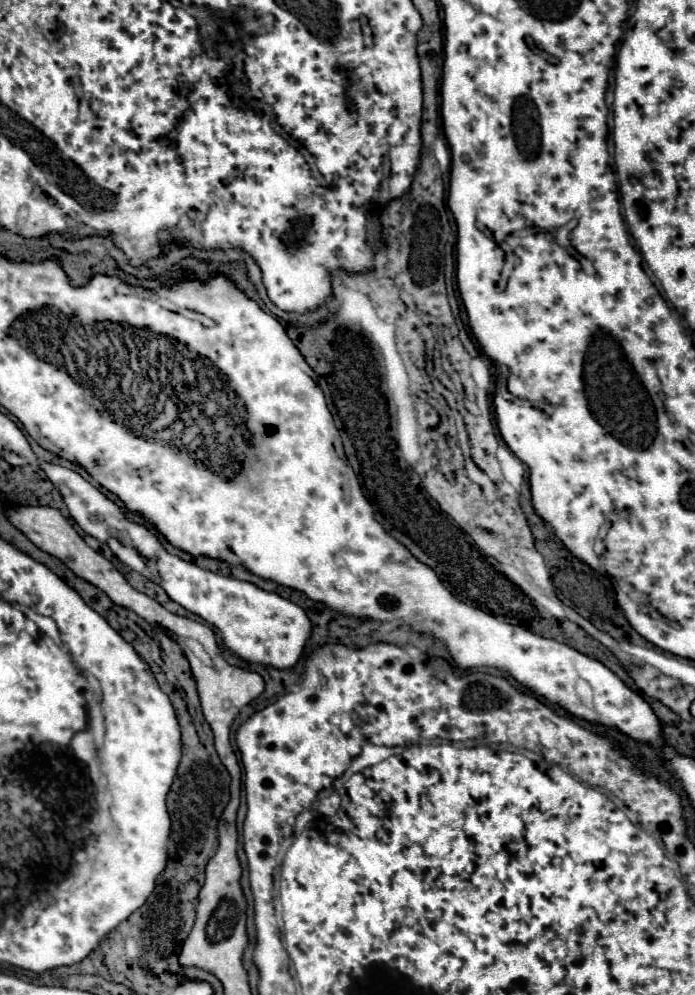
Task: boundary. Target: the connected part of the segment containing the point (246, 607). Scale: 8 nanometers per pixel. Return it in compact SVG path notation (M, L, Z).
M43 464L41 468L61 492L71 518L89 536L105 542L113 550L113 554L131 570L159 584L171 600L195 612L205 622L213 624L221 632L223 644L233 656L249 664L265 664L277 670L289 670L297 666L299 658L303 656L305 644L313 632L307 614L297 604L277 596L275 592L265 592L249 582L213 574L195 566L193 562L171 556L155 538L153 530L127 520L117 504L113 504L77 472L55 464Z

